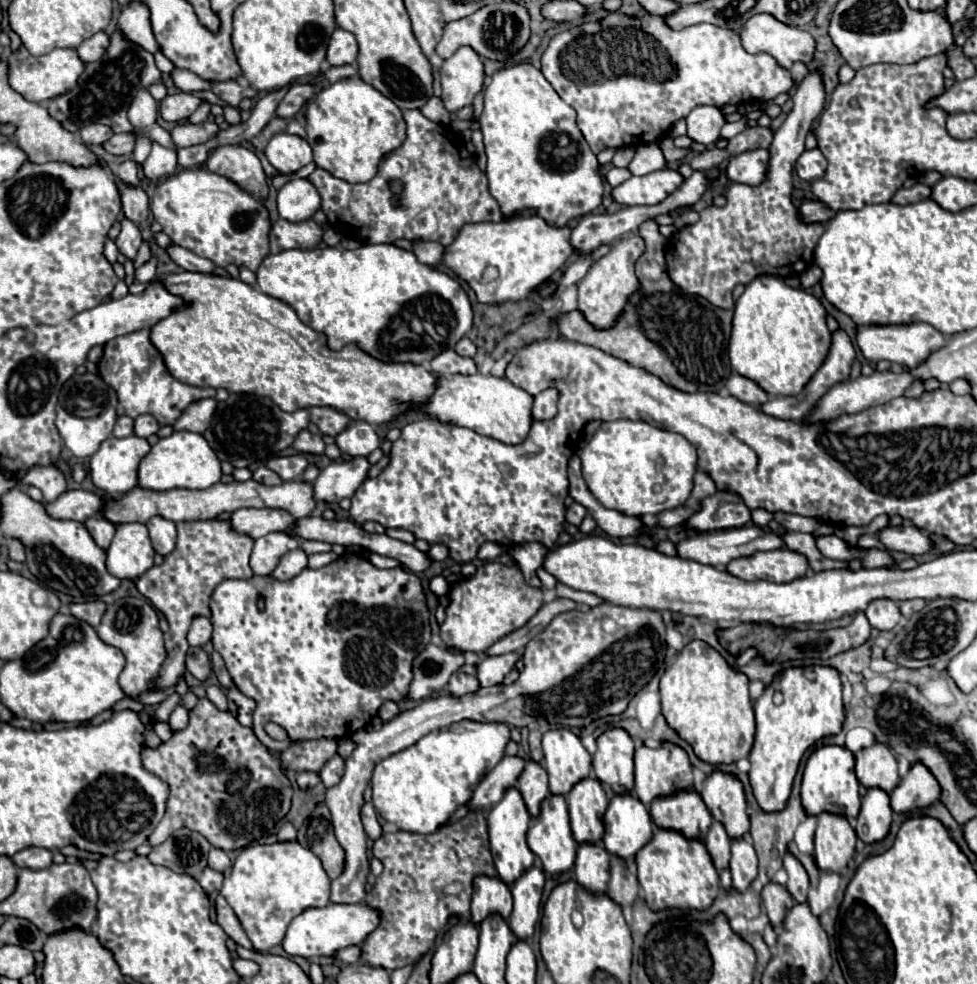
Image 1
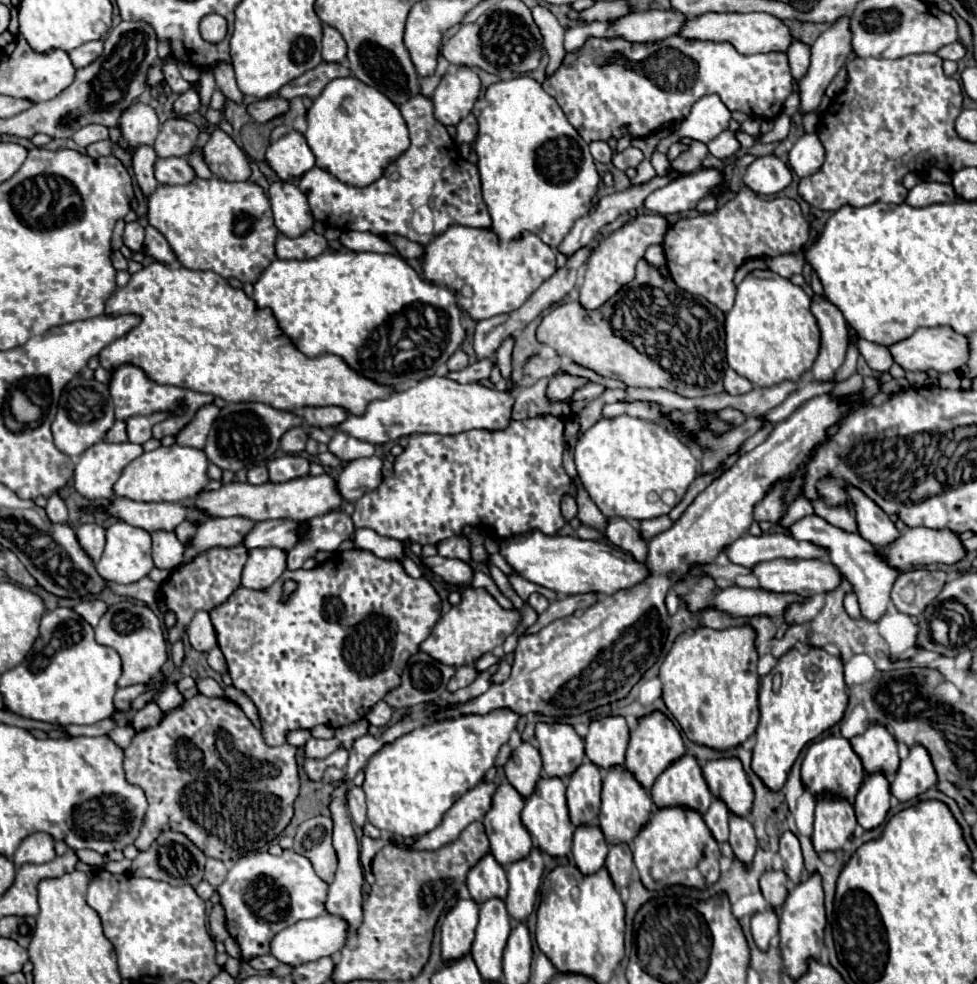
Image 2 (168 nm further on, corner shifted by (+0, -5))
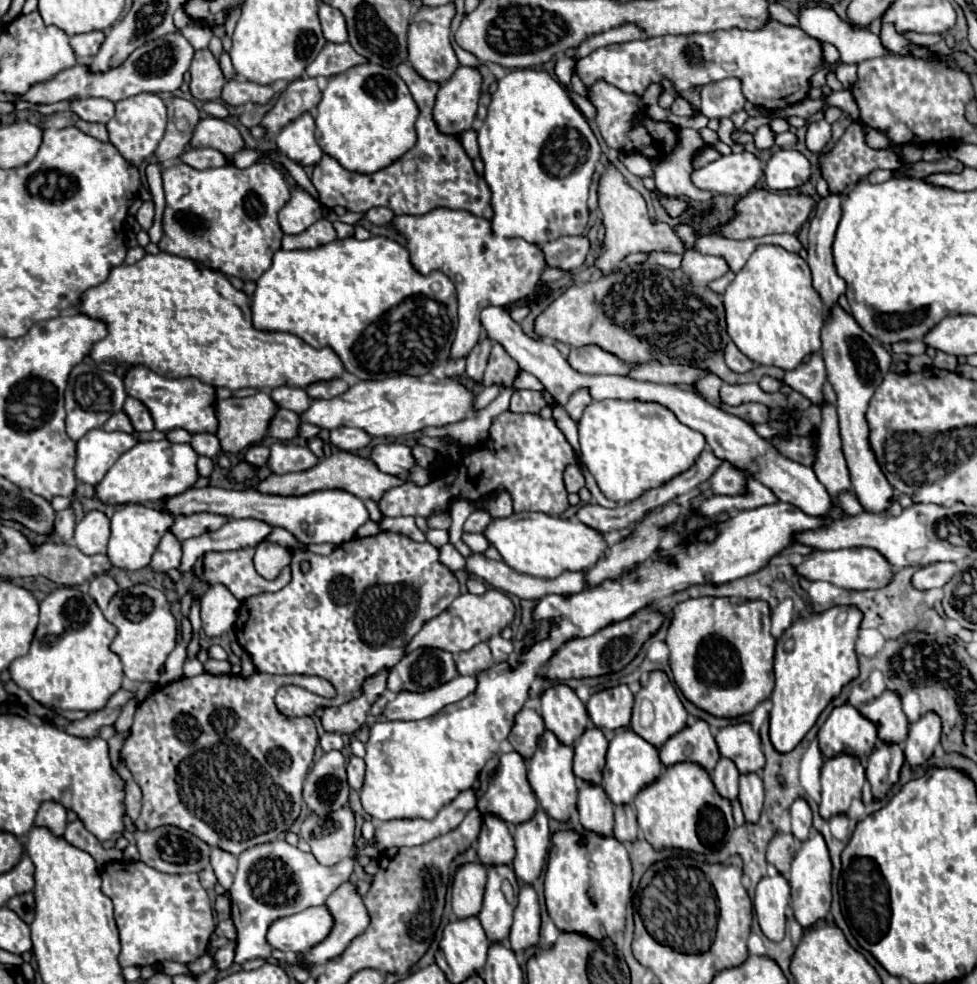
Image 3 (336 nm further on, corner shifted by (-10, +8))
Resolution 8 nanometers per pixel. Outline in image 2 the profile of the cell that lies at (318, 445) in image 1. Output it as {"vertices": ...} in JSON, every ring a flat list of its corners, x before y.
{"vertices":[[293,427,281,437,281,449,285,453,303,453,307,443,307,433,301,427]]}

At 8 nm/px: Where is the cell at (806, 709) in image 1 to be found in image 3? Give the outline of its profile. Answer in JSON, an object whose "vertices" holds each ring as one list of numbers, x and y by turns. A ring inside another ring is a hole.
{"vertices":[[831,606,825,612,819,614,809,614,809,616,799,616,777,640,777,650,775,650,775,688,771,694,773,708,771,708,771,742,779,752,791,752,803,736,811,730,823,708,841,692,841,688,857,678,857,654,855,654,855,640,859,634,859,624,861,624,861,610,857,606],[785,640,793,640,793,650,785,650]]}

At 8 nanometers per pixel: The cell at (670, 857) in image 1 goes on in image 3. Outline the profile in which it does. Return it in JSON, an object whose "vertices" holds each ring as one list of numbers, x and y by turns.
{"vertices":[[677,762,663,768,661,776,649,782,635,796,633,806,645,840,649,840,657,850,683,848,707,854,719,850,735,828,731,802,717,792,711,774,695,762]]}

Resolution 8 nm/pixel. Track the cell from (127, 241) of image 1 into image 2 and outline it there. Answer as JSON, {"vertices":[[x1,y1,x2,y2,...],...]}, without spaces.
{"vertices":[[133,221,125,225,125,233,123,233,123,243,131,249,131,251,139,251,145,239,145,229,141,227,141,223]]}

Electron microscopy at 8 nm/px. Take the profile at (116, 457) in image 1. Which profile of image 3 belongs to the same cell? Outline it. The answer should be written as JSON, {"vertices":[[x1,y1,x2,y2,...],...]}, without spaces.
{"vertices":[[103,428,89,430,81,440,77,440,75,450,75,476,77,480,95,486,103,474,117,462,119,454,127,452,137,444,133,434,105,432]]}

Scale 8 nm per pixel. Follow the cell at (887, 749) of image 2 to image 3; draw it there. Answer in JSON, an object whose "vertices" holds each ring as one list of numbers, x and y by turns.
{"vertices":[[885,690,881,696,859,706,859,712,877,724,879,738,885,742,903,742,907,738,909,720,901,710,901,698,893,690]]}

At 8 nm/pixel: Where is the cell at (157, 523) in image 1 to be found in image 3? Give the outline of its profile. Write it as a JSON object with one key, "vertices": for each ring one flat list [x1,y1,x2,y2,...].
{"vertices":[[167,532,157,546,149,562,149,568,153,572,169,572,171,568,179,568,179,560,181,560,181,544,171,532]]}

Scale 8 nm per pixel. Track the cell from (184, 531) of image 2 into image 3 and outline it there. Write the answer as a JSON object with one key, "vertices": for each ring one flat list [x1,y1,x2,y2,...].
{"vertices":[[123,504,115,510,111,518,111,540,107,548,107,558,111,566,123,570,141,570,149,566,151,554,157,550,161,536,171,528,171,514,155,508,147,508,143,504]]}

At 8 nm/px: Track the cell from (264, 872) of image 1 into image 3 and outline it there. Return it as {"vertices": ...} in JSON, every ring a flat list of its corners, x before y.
{"vertices":[[273,840,247,848,239,856,239,870,229,890,233,924,237,928,237,948,233,962,243,964,245,960,269,958,273,948,265,938,267,928,283,916,325,904,329,894,349,880,351,872,353,858,345,858,335,866,321,866,311,852,301,852,297,846,291,846,285,840]]}

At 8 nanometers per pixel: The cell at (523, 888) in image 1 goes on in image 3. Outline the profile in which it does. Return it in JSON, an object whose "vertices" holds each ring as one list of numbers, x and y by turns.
{"vertices":[[537,810,531,820,513,826,513,838,517,848,517,854,513,858,513,870,523,884,533,882,543,870,551,836,547,822,547,812]]}

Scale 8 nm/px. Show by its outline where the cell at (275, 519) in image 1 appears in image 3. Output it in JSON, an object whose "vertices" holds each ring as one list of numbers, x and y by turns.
{"vertices":[[207,512,189,514,189,516,179,514,179,516,173,516,173,526,169,532,173,532,177,540,187,540,207,530,217,530,219,526,223,526,223,522,227,522,227,518,219,514,207,514]]}

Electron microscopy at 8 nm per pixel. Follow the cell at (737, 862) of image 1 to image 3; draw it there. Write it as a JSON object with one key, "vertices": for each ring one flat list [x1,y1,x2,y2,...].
{"vertices":[[757,772,741,774,739,778,739,800,745,812,745,820,755,822,763,810,763,782]]}

